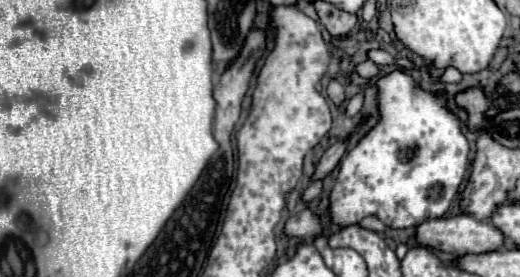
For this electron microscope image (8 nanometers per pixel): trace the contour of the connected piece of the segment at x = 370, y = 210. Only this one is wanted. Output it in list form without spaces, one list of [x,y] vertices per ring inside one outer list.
[[[392,70],[390,74],[378,78],[376,90],[380,120],[340,162],[340,172],[330,192],[330,224],[350,226],[360,222],[364,216],[374,214],[390,228],[410,228],[430,218],[440,218],[458,194],[458,188],[464,182],[468,170],[470,146],[462,134],[460,118],[450,112],[442,90],[422,90],[408,70]]]

